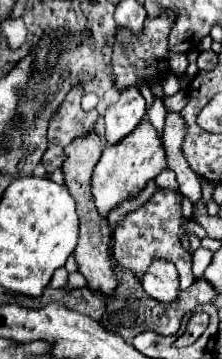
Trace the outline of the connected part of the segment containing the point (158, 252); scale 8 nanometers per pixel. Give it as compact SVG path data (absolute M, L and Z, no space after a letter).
M157 190L139 210L129 212L115 226L113 258L117 260L121 268L131 270L137 278L141 278L149 270L149 262L153 258L163 258L177 266L177 272L181 278L181 290L187 290L195 282L195 276L191 272L191 266L193 266L191 254L183 250L181 240L179 240L181 234L189 232L189 222L191 222L181 212L181 198L183 194L179 190Z

